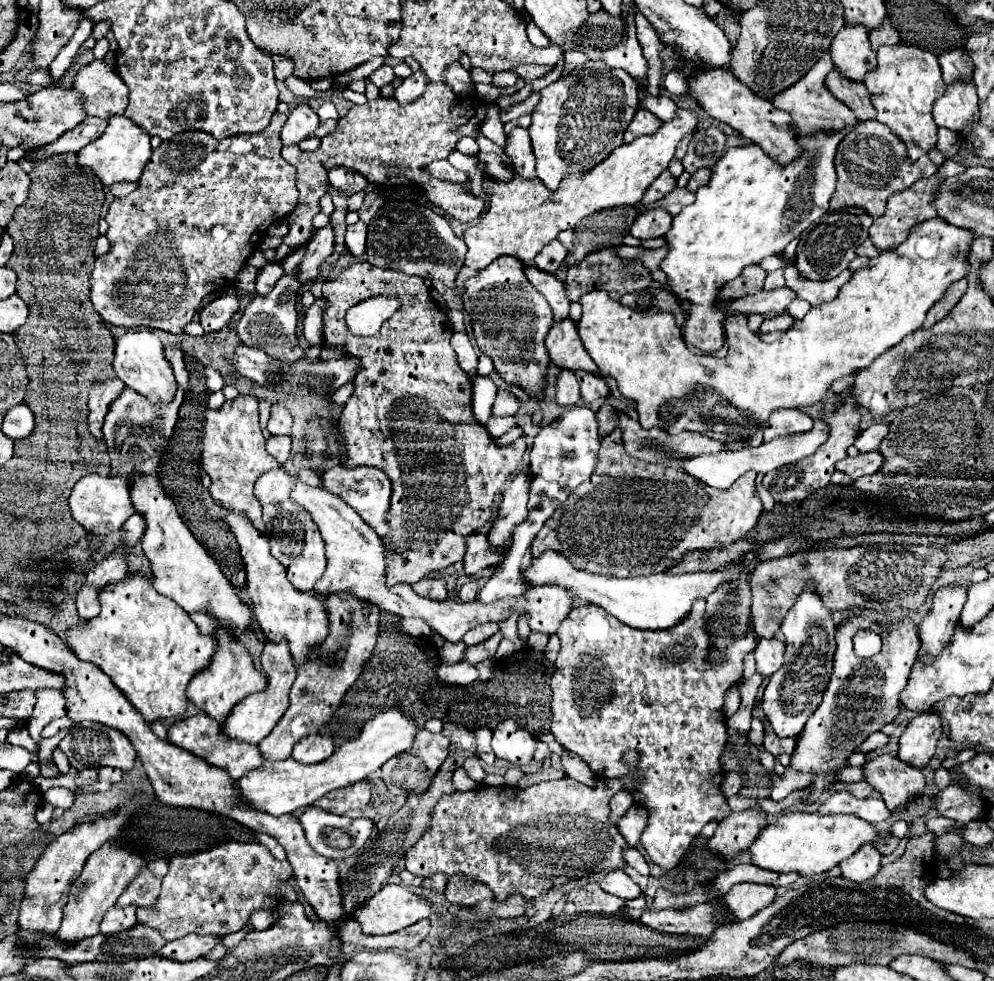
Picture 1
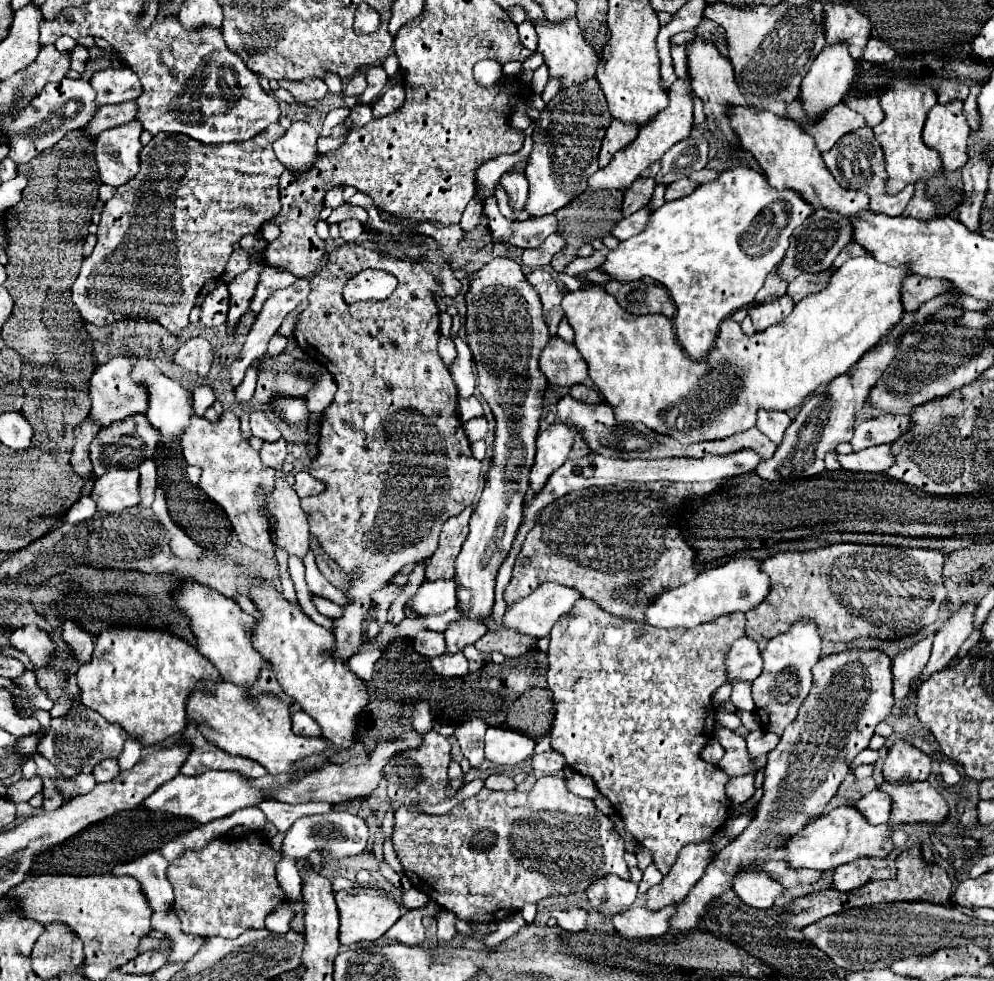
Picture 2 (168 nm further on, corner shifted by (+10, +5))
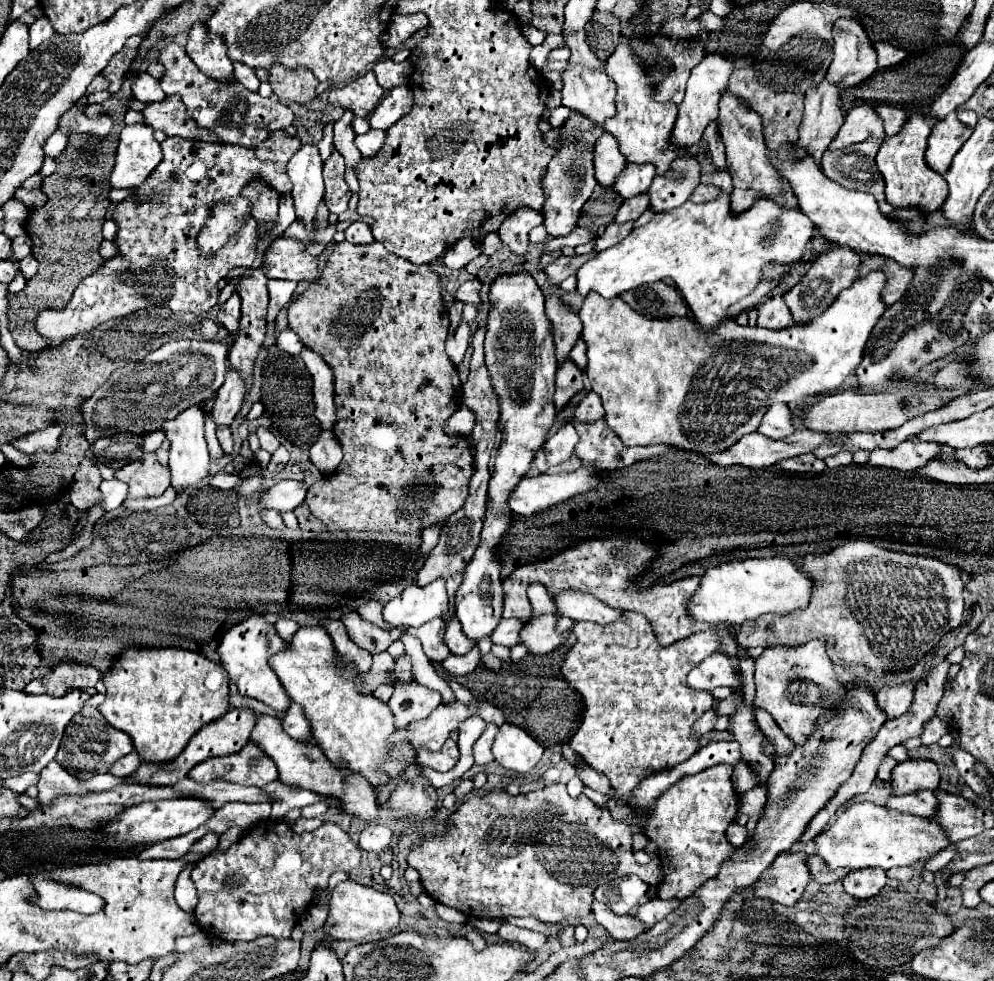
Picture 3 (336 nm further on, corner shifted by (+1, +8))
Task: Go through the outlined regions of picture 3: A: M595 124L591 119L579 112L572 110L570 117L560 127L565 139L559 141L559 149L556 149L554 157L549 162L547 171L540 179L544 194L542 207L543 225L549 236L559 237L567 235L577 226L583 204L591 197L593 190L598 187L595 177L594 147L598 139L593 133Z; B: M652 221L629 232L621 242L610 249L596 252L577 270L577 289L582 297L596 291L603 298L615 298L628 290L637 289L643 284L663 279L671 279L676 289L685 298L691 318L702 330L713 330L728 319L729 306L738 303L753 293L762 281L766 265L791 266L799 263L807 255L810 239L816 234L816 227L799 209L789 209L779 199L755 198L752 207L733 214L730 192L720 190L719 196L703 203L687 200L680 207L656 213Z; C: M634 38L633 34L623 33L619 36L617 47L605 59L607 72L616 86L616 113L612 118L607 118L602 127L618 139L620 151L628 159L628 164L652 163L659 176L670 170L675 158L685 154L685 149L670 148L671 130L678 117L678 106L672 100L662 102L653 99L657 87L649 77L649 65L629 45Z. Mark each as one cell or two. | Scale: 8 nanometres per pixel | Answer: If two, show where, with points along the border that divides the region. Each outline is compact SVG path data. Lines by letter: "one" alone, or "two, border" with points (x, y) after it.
A: one
B: one
C: one

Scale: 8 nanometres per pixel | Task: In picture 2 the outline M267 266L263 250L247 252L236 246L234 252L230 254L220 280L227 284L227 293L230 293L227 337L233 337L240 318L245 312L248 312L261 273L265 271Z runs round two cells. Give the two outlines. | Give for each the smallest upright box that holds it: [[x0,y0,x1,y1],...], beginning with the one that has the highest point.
[[220,246,250,285],[227,250,268,337]]

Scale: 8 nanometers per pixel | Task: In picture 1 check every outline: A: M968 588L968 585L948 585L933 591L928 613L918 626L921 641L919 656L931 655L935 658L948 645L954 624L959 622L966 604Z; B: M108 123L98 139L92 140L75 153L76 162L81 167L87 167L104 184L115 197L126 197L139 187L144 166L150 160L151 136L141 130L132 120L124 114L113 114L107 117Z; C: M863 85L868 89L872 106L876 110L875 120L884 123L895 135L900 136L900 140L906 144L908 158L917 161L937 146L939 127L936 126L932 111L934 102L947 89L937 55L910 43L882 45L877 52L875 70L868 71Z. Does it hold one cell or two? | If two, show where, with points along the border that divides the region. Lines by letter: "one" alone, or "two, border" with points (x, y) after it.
A: one
B: two, border (138, 181), (119, 180), (107, 188)
C: one

